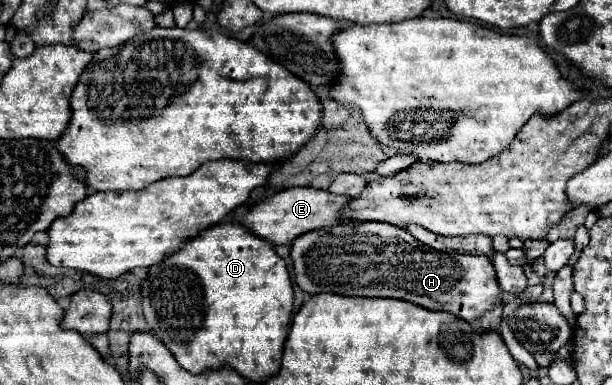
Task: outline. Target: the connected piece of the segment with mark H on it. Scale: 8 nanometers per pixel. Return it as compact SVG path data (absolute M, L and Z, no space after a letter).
M336 224L332 228L302 234L292 244L294 278L296 284L308 294L342 294L342 296L364 296L364 298L398 298L418 304L426 310L444 310L466 320L474 330L496 330L502 322L502 290L496 280L492 260L488 256L472 254L444 254L432 248L420 248L418 240L404 230L390 224Z

